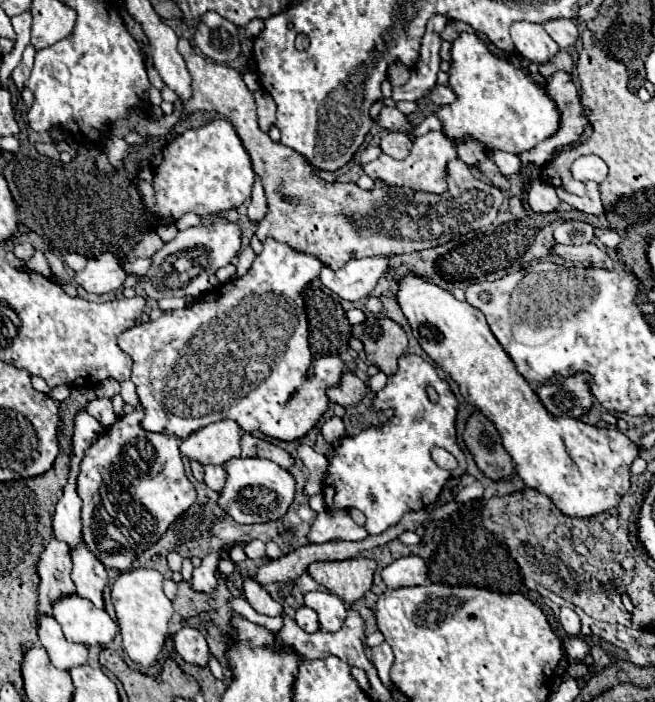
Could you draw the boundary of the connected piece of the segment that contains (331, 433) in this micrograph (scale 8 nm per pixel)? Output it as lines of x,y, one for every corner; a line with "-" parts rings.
332,416
332,418
324,420
324,424
322,424
322,436
324,436
328,442
336,444
336,442
340,440
340,436
342,436
342,434
344,434
344,424
342,424
342,418

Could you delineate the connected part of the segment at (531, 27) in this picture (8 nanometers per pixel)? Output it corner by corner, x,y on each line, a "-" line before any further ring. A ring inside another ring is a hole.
514,22
510,26
512,42
516,46
516,52
528,58
534,64
548,62
552,54
556,54
558,44
546,34
542,24
534,22

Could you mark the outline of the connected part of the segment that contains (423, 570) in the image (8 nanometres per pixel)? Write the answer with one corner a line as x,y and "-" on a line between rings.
406,556
382,570
382,580
388,588
402,588
402,586
429,585
427,565
420,556

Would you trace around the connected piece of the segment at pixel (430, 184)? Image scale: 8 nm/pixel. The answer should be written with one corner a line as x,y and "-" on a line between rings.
428,132
414,140
414,146
406,160
394,160
386,154
380,154
376,160
364,166
364,172
374,180
384,180
392,186
412,186
414,190
442,194
446,190
446,164
452,158
456,158
456,142
444,138
442,132

